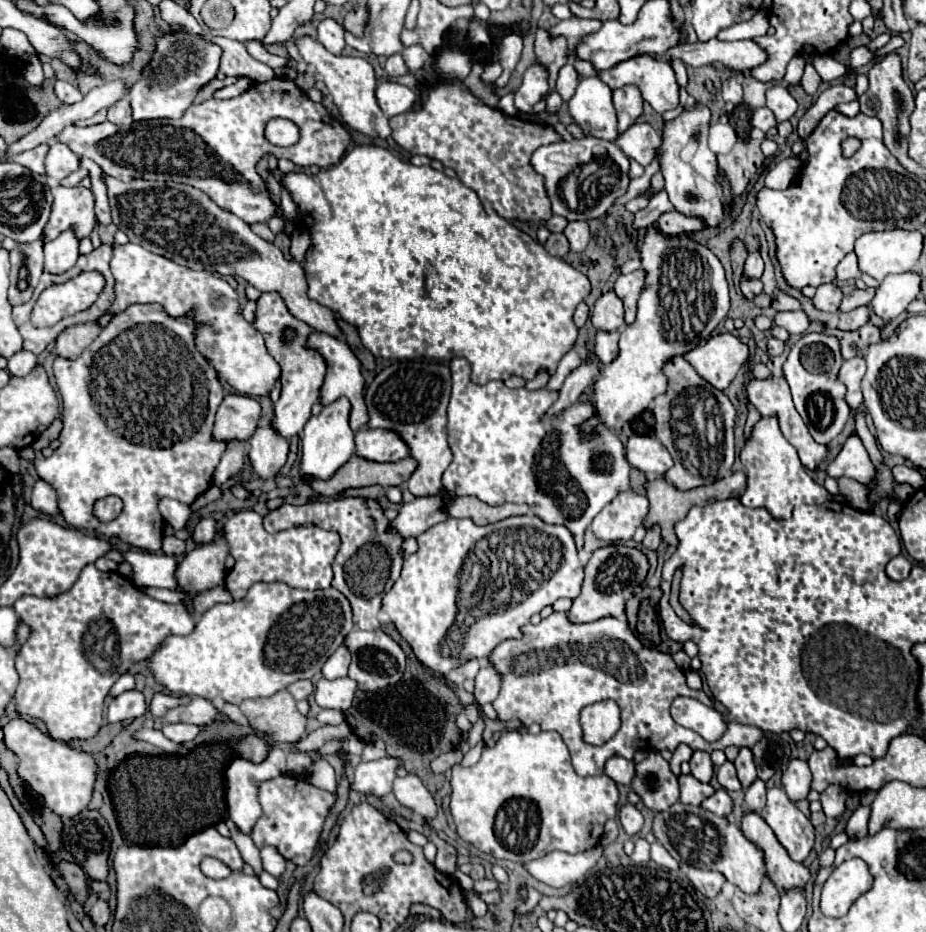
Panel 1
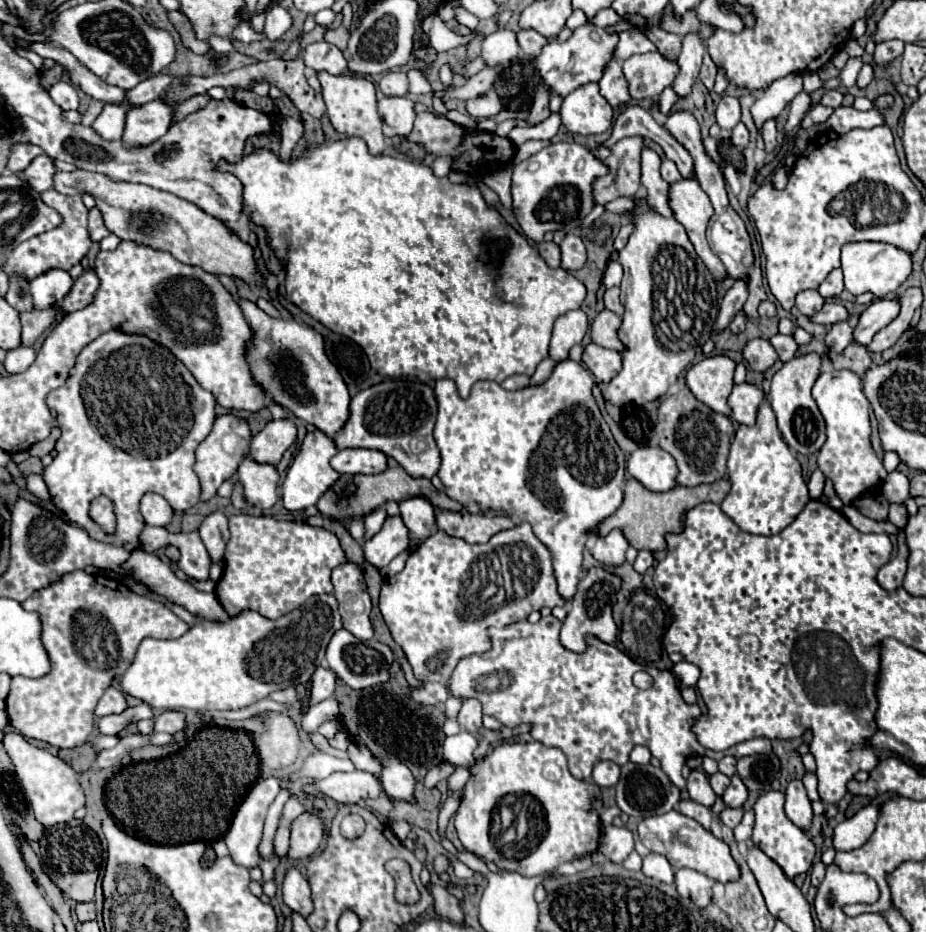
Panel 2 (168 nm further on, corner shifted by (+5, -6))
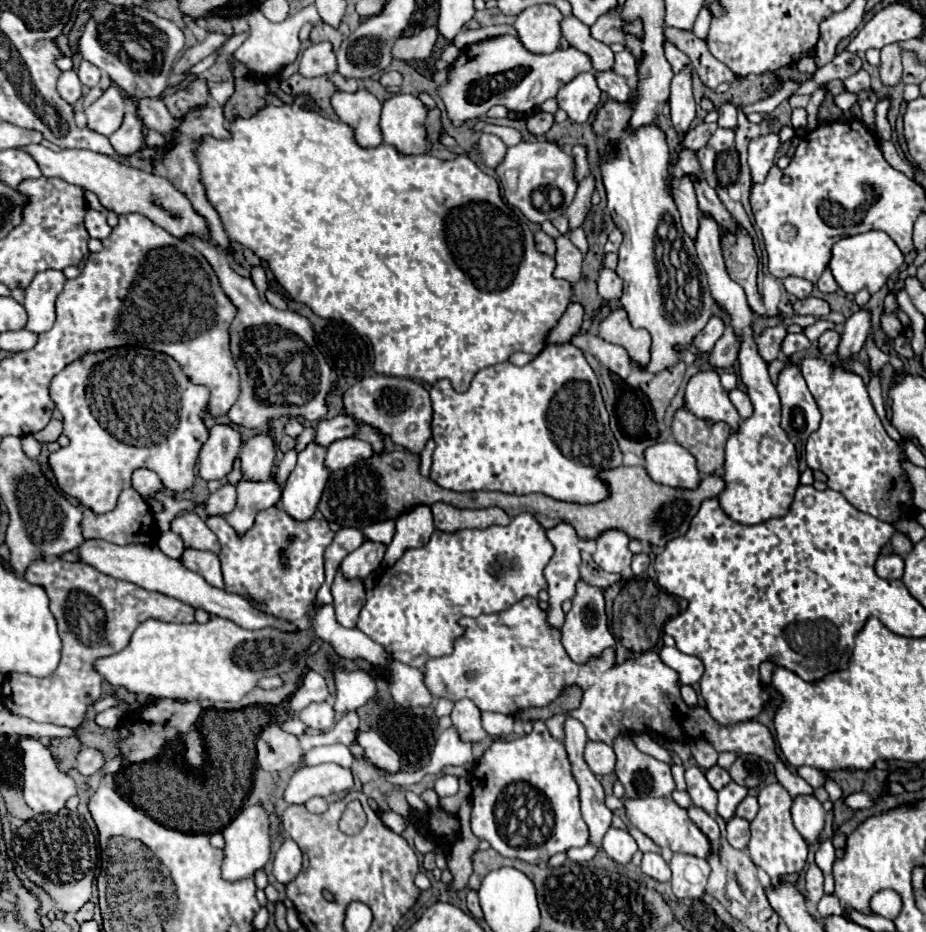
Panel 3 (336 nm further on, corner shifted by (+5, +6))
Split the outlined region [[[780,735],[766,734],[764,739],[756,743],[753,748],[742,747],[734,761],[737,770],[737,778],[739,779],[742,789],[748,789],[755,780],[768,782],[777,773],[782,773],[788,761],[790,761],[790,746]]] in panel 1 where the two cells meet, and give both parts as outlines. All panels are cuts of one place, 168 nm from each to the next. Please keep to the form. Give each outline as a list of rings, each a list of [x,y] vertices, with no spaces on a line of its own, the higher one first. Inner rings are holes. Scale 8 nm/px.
[[[766,734],[764,739],[750,748],[758,779],[768,782],[777,773],[782,773],[790,761],[790,746],[780,735]]]
[[[740,748],[739,754],[734,761],[737,770],[737,778],[739,779],[742,789],[748,789],[755,780],[757,780],[757,770],[755,767],[753,755],[750,748]]]

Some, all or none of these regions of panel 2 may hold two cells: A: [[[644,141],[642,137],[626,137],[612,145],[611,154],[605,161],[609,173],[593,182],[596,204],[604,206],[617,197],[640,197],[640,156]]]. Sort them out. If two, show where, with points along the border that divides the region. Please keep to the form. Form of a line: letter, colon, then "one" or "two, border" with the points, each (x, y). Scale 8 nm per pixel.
A: one

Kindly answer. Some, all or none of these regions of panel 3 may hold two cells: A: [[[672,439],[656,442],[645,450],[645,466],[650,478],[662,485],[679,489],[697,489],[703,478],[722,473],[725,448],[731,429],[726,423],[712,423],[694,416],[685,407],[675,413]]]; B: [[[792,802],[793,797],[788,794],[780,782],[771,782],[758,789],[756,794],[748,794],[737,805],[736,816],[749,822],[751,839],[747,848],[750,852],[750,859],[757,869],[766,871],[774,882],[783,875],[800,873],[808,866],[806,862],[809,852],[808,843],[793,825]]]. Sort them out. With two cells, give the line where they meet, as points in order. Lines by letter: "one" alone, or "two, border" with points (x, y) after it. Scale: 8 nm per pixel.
A: two, border (672, 439), (681, 444), (695, 458), (697, 469), (703, 477)
B: two, border (756, 794), (758, 809), (753, 819), (749, 822)

